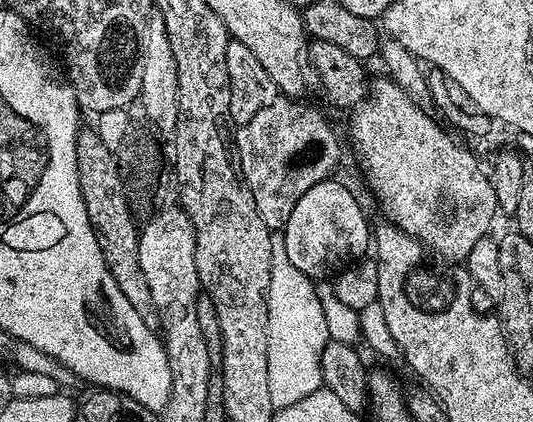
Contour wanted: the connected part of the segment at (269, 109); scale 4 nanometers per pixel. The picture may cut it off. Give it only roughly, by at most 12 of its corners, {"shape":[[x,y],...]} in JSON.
{"shape":[[277,95],[233,133],[261,219],[282,230],[334,174],[324,115]]}

